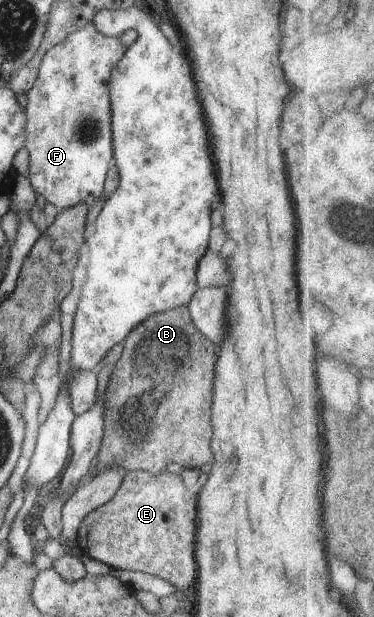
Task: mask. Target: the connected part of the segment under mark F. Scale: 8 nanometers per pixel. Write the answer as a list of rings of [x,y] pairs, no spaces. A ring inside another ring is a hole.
[[[91,22],[86,27],[80,28],[75,32],[72,32],[63,39],[62,43],[56,44],[53,48],[47,51],[47,54],[43,57],[38,68],[38,77],[35,84],[31,87],[31,90],[27,91],[27,106],[26,110],[26,139],[25,148],[30,154],[30,165],[29,165],[29,180],[35,191],[39,192],[41,196],[45,197],[47,203],[53,204],[59,208],[60,211],[66,208],[75,206],[76,204],[86,204],[88,208],[91,208],[101,196],[104,194],[103,184],[105,182],[105,176],[109,172],[109,168],[115,164],[114,156],[112,153],[112,132],[110,127],[111,118],[111,105],[110,105],[110,76],[113,70],[114,64],[117,64],[127,47],[121,44],[119,37],[108,37],[102,33],[99,33],[94,24]]]

